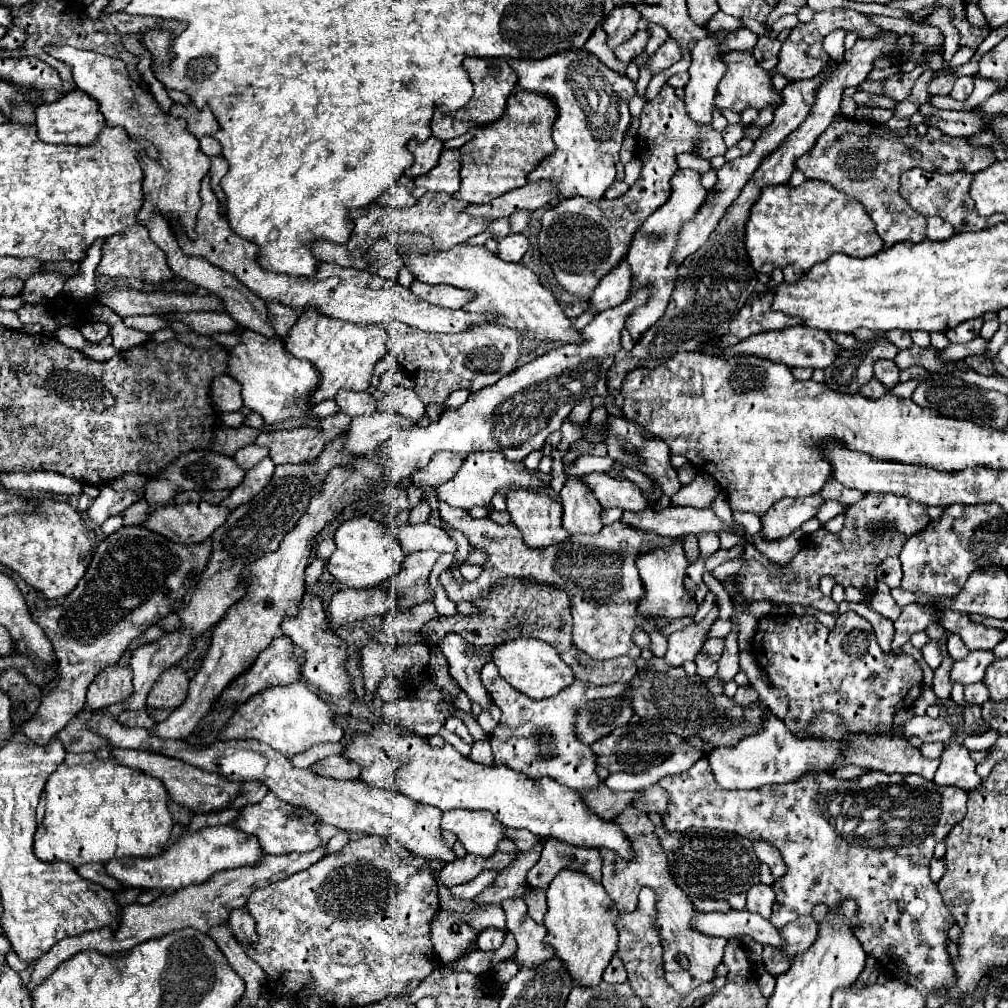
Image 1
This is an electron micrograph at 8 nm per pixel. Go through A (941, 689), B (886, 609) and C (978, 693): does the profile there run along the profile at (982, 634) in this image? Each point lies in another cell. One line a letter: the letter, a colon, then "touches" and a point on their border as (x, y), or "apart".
A: apart
B: apart
C: apart

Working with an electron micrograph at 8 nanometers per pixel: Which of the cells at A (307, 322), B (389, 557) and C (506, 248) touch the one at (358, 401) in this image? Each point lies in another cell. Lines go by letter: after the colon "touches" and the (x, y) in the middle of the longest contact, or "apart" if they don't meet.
A: touches (349, 390)
B: apart
C: apart

